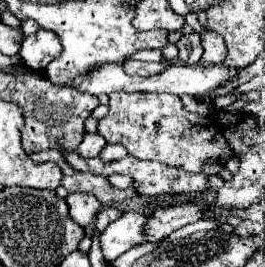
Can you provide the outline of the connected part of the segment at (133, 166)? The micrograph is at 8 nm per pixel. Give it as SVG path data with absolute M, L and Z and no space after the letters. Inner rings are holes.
M76 152L64 156L76 170L80 172L90 172L90 174L102 174L102 176L110 176L110 174L130 174L132 180L134 180L134 186L136 186L136 192L138 194L144 194L144 196L164 196L164 194L192 194L192 196L200 196L204 194L206 190L210 190L210 184L208 184L208 176L204 174L188 174L184 172L182 168L170 168L166 164L160 164L160 162L148 162L148 160L140 160L140 158L134 158L134 156L126 156L118 162L102 162L100 158L90 158L90 160L84 160L80 158Z

